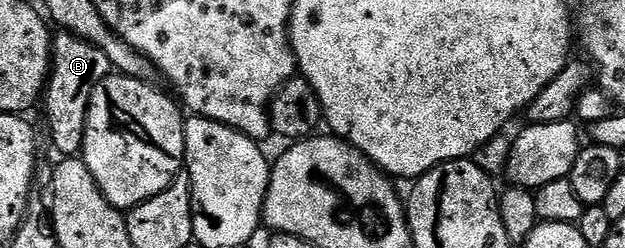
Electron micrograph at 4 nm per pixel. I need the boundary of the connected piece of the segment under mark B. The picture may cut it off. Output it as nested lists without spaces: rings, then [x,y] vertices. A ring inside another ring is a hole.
[[[57,32],[52,39],[52,63],[48,75],[48,84],[42,94],[42,106],[48,116],[48,133],[52,136],[52,145],[60,152],[61,158],[74,157],[84,152],[86,119],[90,95],[102,79],[113,72],[106,51],[94,47],[86,39],[73,33]]]

